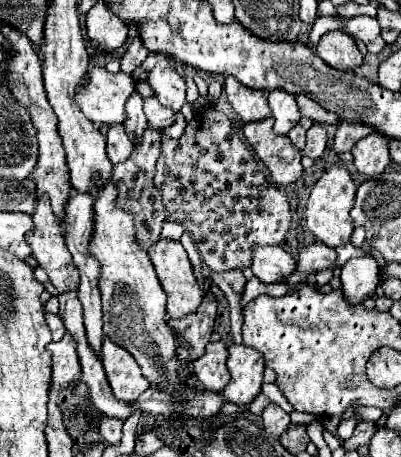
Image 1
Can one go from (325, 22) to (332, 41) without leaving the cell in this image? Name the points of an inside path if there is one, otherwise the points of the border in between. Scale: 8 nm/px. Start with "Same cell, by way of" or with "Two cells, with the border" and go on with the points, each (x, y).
Two cells, with the border (314, 49), (323, 34), (340, 29)

